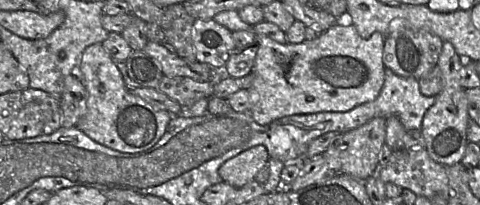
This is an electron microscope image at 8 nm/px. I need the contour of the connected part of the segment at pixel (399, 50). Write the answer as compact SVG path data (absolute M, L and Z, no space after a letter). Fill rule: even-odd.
M426 30L390 33L384 39L384 66L401 77L419 80L438 64L443 42Z

